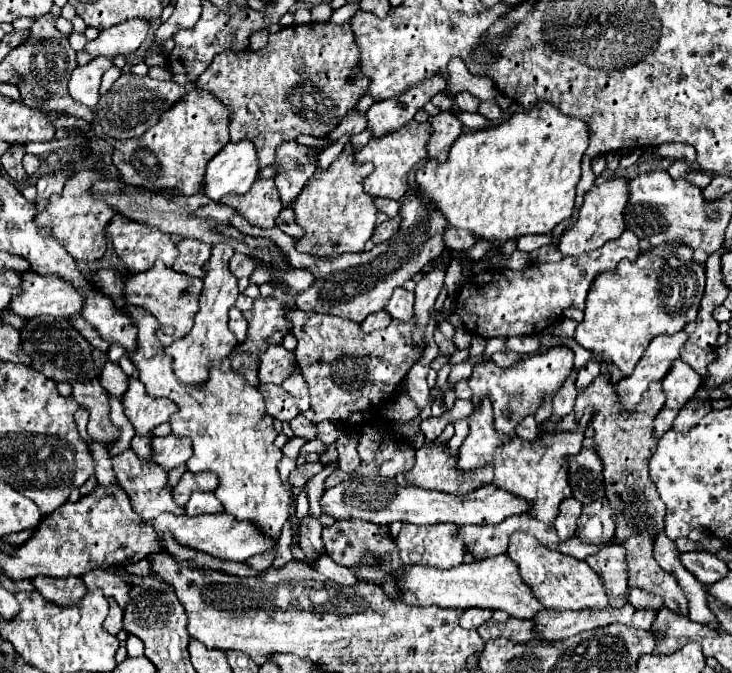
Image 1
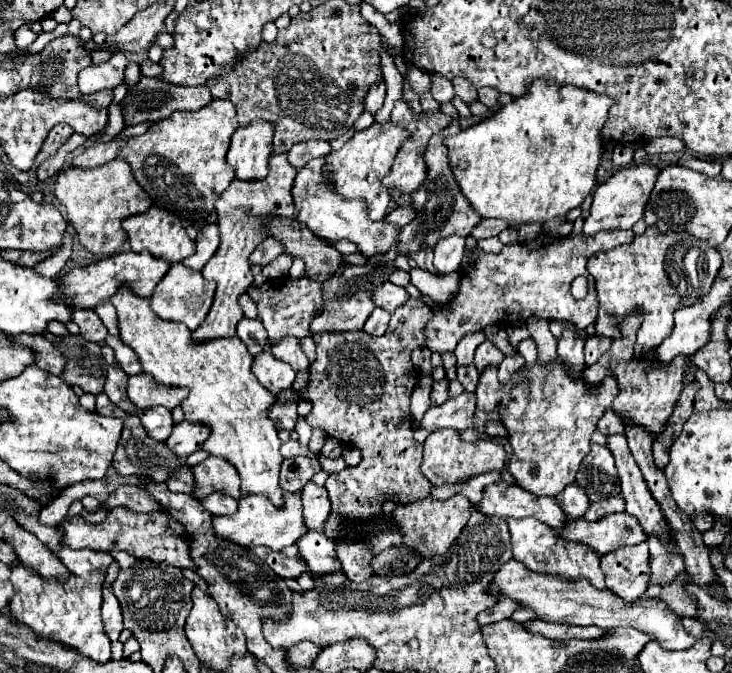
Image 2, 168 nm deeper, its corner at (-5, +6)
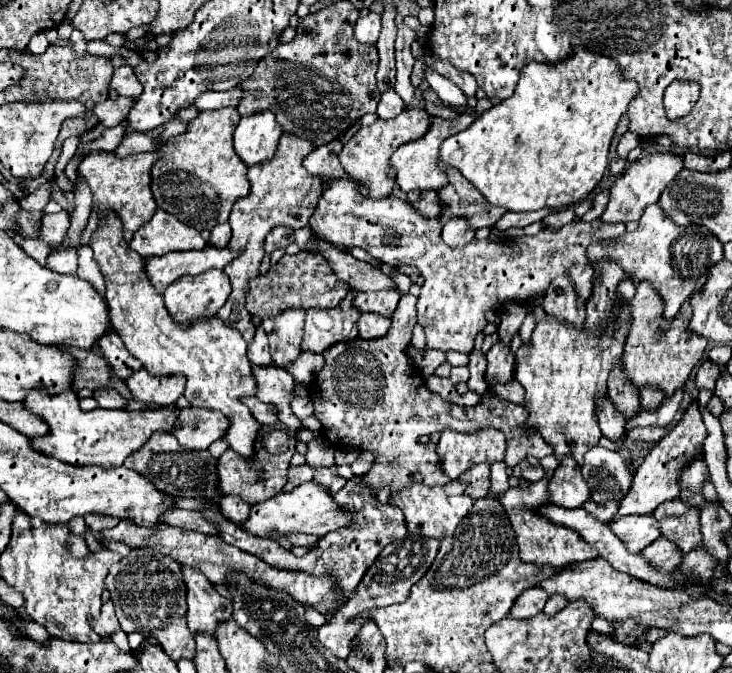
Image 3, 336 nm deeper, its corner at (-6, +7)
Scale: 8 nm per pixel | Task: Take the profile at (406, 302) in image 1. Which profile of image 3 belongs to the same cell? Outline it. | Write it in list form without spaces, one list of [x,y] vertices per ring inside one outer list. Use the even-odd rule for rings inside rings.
[[[395,288],[381,290],[381,292],[369,292],[369,294],[359,292],[355,296],[355,306],[361,312],[377,312],[381,316],[391,316],[399,298],[401,298],[401,292]]]

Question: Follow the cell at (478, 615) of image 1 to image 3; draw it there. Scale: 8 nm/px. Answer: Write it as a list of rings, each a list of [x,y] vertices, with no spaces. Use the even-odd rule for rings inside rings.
[[[535,586],[535,588],[527,588],[527,590],[515,600],[509,616],[521,618],[521,620],[523,620],[523,618],[531,618],[531,616],[535,616],[535,614],[539,614],[539,612],[543,610],[547,598],[549,598],[549,596],[545,594],[545,590],[537,590],[537,586]]]

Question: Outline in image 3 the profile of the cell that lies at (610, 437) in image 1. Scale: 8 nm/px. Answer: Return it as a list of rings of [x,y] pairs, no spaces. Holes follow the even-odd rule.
[[[641,282],[637,286],[635,298],[623,306],[625,310],[619,316],[621,322],[631,322],[627,342],[625,342],[625,358],[623,358],[623,372],[631,380],[631,384],[641,390],[645,386],[659,388],[665,398],[671,398],[689,378],[693,366],[701,360],[707,340],[701,336],[685,334],[685,322],[689,322],[691,304],[685,302],[681,306],[679,316],[673,322],[665,322],[663,318],[663,302],[657,298],[657,292],[647,284]]]

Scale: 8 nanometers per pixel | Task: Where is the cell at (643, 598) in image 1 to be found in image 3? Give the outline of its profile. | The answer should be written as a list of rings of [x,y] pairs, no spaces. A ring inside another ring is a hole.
[[[673,498],[657,506],[651,516],[661,524],[661,536],[675,542],[683,556],[701,544],[697,508],[691,508],[679,498]]]

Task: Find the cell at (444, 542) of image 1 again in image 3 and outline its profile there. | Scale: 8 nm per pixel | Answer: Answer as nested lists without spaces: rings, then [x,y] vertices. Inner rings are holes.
[[[453,480],[445,486],[411,486],[409,490],[401,490],[401,494],[393,494],[389,502],[403,510],[405,524],[411,534],[421,534],[425,538],[443,540],[455,532],[459,522],[465,518],[465,514],[471,510],[473,500],[465,496],[465,484],[459,480]]]

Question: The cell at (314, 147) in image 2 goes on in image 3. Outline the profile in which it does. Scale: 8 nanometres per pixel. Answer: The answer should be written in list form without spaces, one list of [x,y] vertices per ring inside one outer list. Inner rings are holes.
[[[333,140],[321,148],[311,150],[311,154],[305,156],[303,166],[309,170],[309,174],[313,176],[321,176],[321,178],[343,178],[345,172],[339,164],[339,152],[341,152],[341,142]]]

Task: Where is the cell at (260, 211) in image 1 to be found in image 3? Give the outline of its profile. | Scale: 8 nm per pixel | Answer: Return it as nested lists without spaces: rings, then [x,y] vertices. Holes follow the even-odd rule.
[[[283,134],[279,140],[277,154],[271,158],[271,162],[263,162],[261,166],[249,168],[247,178],[251,182],[251,190],[245,198],[237,198],[237,202],[233,204],[233,210],[229,214],[229,226],[233,230],[233,236],[231,236],[227,248],[237,250],[239,256],[223,268],[231,280],[233,292],[229,294],[229,300],[225,302],[225,306],[217,312],[217,318],[221,318],[227,326],[237,328],[247,342],[253,340],[255,326],[251,324],[251,314],[245,308],[245,294],[247,294],[249,280],[257,278],[257,274],[259,274],[259,264],[263,260],[265,236],[275,226],[289,226],[289,228],[307,226],[309,216],[313,214],[313,206],[317,204],[317,198],[321,196],[321,178],[311,176],[301,166],[301,160],[311,150],[313,150],[311,142],[305,142],[301,138],[291,138],[291,134]]]

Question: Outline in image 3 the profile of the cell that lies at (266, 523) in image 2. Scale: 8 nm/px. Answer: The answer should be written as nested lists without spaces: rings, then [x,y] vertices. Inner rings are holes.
[[[305,482],[291,492],[279,492],[267,502],[251,506],[251,516],[243,522],[243,530],[259,538],[273,538],[275,534],[281,538],[289,538],[291,534],[299,534],[299,532],[321,538],[323,534],[347,526],[349,522],[351,516],[333,502],[333,498],[327,494],[323,486]]]

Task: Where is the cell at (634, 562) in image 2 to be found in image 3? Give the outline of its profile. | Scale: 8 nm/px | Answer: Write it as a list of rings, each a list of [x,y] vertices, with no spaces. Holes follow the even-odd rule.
[[[657,538],[653,544],[649,544],[645,550],[641,550],[641,556],[661,574],[671,574],[669,570],[679,566],[683,558],[677,546],[665,538]]]

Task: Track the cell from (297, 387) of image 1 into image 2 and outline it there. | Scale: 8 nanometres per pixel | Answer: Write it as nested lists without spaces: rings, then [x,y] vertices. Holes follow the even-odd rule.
[[[292,337],[292,339],[280,339],[280,343],[270,347],[270,353],[276,355],[276,359],[282,359],[282,361],[290,363],[290,367],[294,371],[304,371],[310,365],[308,357],[300,349],[300,339],[296,339],[296,337]]]

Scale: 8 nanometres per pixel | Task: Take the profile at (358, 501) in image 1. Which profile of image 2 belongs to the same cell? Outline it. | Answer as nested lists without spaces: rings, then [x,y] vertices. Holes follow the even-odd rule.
[[[504,481],[486,487],[484,499],[474,507],[484,515],[500,515],[504,519],[536,517],[554,529],[572,521],[568,515],[564,515],[564,511],[560,511],[560,505],[556,505],[554,497],[536,497],[522,487],[506,485]]]

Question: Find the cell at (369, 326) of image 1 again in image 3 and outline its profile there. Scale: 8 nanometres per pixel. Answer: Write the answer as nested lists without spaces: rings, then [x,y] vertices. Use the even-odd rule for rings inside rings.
[[[361,314],[359,322],[359,336],[361,338],[381,338],[387,334],[389,326],[391,326],[391,320],[389,318],[381,318],[381,314]]]

